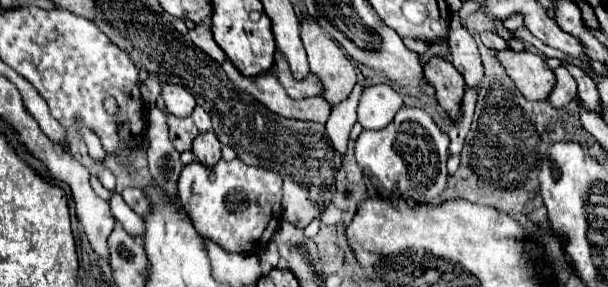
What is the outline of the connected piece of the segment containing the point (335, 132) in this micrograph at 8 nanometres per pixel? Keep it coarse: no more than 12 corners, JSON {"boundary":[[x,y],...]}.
{"boundary":[[362,86],[332,108],[324,124],[330,140],[344,154]]}

